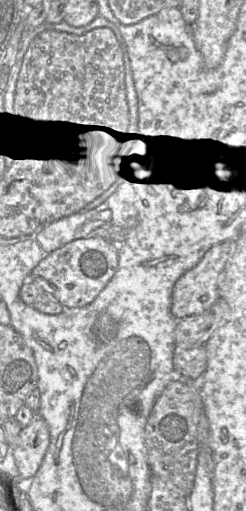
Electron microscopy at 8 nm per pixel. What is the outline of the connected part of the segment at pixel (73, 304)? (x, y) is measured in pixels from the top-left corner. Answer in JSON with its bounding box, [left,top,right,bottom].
[28,236,118,308]

